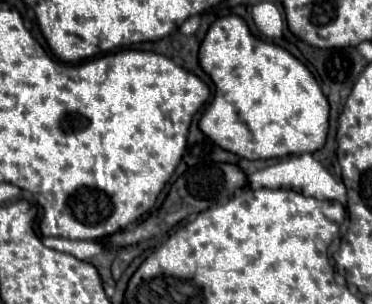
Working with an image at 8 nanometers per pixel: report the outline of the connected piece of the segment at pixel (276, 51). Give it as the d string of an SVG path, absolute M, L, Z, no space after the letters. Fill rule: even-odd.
M221 17L209 27L199 47L199 65L215 83L215 95L199 119L199 129L221 149L243 159L277 159L313 153L325 145L329 103L321 93L319 83L311 71L289 51L251 35L241 17Z

